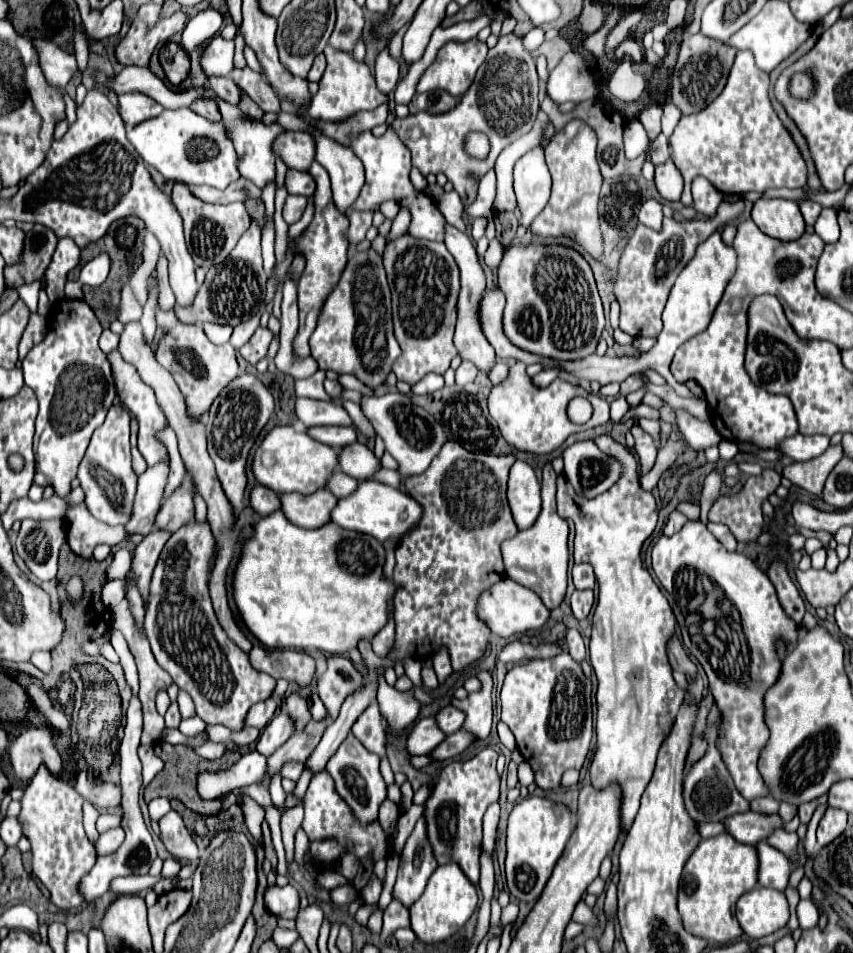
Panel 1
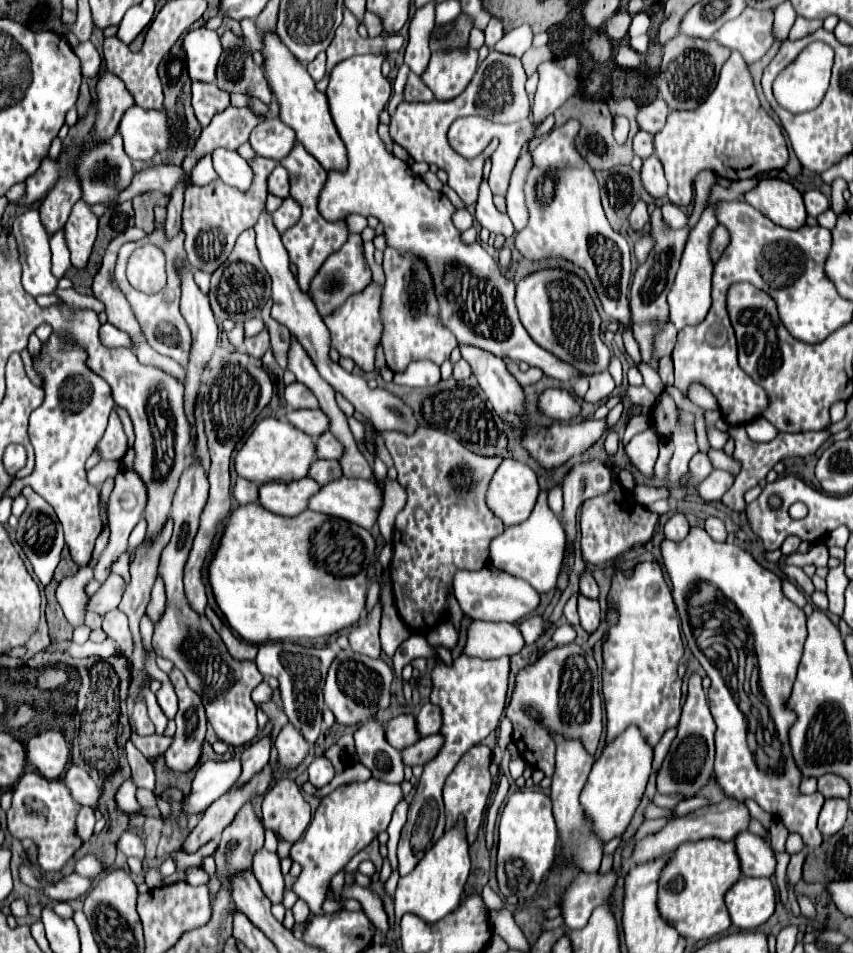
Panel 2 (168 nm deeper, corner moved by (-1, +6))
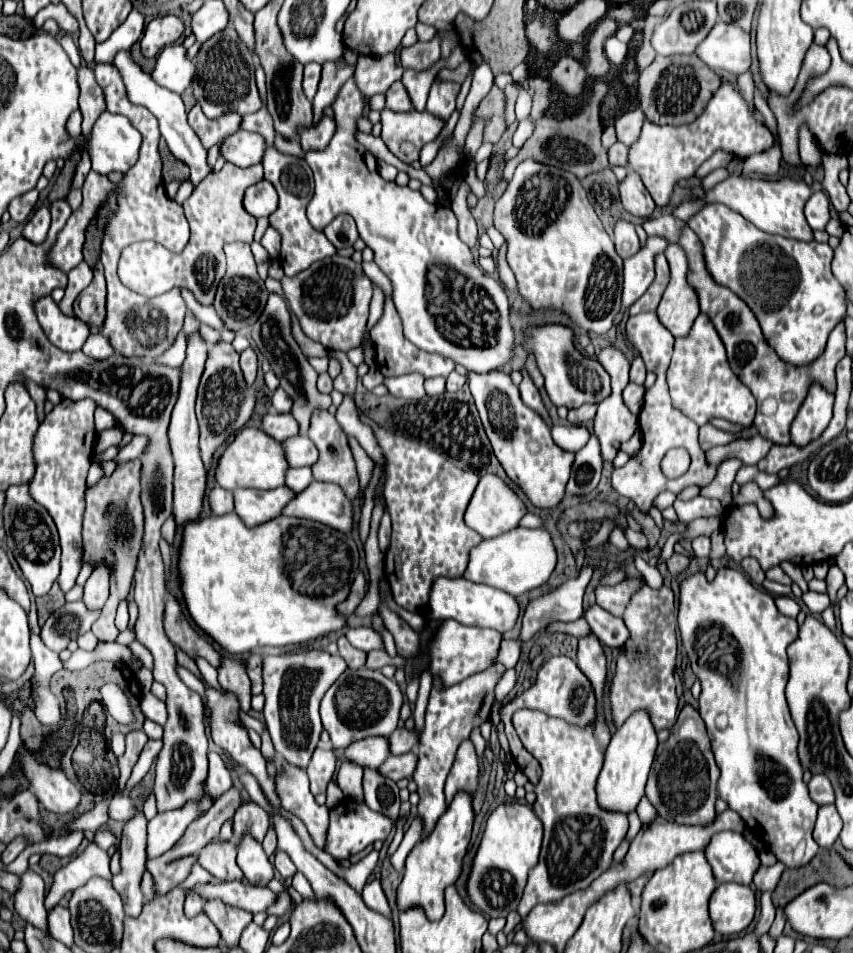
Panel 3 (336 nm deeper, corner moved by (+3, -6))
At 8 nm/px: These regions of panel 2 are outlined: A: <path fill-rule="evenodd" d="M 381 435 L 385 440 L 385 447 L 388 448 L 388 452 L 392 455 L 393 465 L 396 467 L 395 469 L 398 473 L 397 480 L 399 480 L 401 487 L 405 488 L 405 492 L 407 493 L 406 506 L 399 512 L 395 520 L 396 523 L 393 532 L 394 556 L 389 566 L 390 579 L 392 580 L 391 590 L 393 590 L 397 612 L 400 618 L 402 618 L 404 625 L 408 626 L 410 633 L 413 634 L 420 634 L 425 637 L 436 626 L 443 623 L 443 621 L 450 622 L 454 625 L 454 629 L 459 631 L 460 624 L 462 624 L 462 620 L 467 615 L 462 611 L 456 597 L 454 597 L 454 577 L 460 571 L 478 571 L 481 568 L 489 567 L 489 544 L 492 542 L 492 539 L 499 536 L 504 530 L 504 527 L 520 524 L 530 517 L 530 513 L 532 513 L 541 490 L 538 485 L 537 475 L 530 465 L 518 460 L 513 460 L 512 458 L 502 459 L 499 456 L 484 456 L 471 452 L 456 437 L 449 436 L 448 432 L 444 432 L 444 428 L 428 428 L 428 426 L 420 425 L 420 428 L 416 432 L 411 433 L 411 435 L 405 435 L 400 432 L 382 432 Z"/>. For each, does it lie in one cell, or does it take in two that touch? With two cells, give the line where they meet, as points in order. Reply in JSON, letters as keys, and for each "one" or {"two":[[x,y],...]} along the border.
{"A":{"two":[[503,459],[495,469],[487,485],[484,500],[489,509],[505,526]]}}

